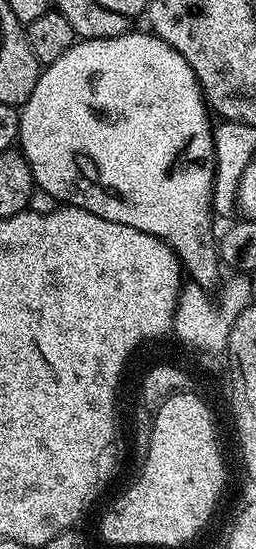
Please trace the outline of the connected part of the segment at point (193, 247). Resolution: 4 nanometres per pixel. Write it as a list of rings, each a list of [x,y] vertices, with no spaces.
[[[131,29],[123,35],[107,39],[83,39],[75,41],[64,53],[64,57],[56,57],[39,74],[36,89],[32,89],[32,97],[23,103],[18,116],[17,146],[32,169],[35,188],[44,193],[52,193],[59,205],[83,207],[88,213],[96,213],[96,217],[104,217],[108,221],[116,221],[120,225],[132,225],[132,229],[140,229],[149,235],[155,235],[163,243],[167,243],[178,256],[183,268],[190,264],[198,253],[213,253],[216,250],[216,231],[210,220],[214,205],[214,127],[212,112],[206,106],[206,98],[198,84],[196,73],[192,73],[192,65],[167,45],[160,36],[149,30]]]

